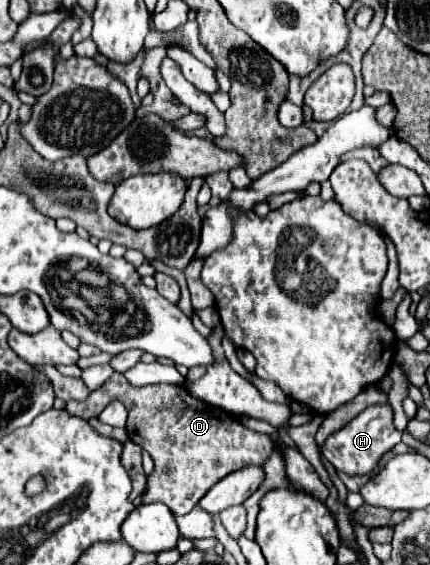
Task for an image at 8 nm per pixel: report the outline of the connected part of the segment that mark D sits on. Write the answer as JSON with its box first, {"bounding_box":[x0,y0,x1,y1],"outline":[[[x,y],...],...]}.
{"bounding_box":[67,374,273,516],"outline":[[[113,374],[99,390],[93,390],[85,402],[71,400],[67,410],[79,418],[93,418],[113,400],[123,402],[129,410],[129,438],[147,450],[155,462],[153,474],[147,476],[141,502],[163,502],[175,516],[191,512],[197,500],[227,474],[245,466],[263,466],[273,452],[267,434],[253,432],[225,410],[199,402],[183,384],[133,386],[123,374]]]}

